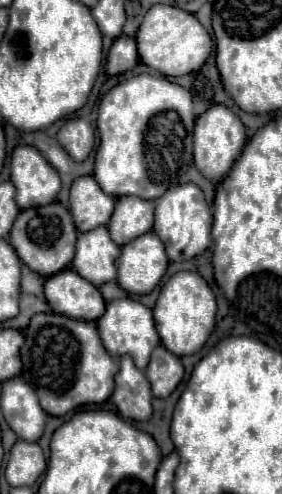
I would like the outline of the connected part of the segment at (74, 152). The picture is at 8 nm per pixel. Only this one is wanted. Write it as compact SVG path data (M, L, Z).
M75 117L63 123L57 133L57 141L75 161L85 161L95 145L95 131L85 119Z

